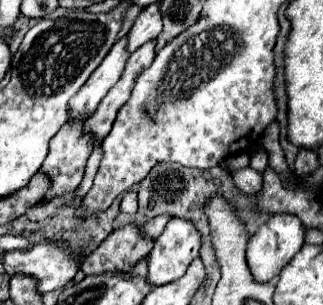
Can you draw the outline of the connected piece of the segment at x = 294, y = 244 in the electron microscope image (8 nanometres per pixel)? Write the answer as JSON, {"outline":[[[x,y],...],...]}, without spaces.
{"outline":[[[274,214],[266,224],[262,224],[258,228],[258,232],[250,236],[248,248],[246,248],[246,260],[248,260],[248,266],[250,266],[252,274],[254,274],[254,278],[258,282],[268,282],[274,276],[278,276],[280,270],[304,246],[304,234],[306,234],[306,228],[300,222],[300,218],[294,216],[294,214]]]}

